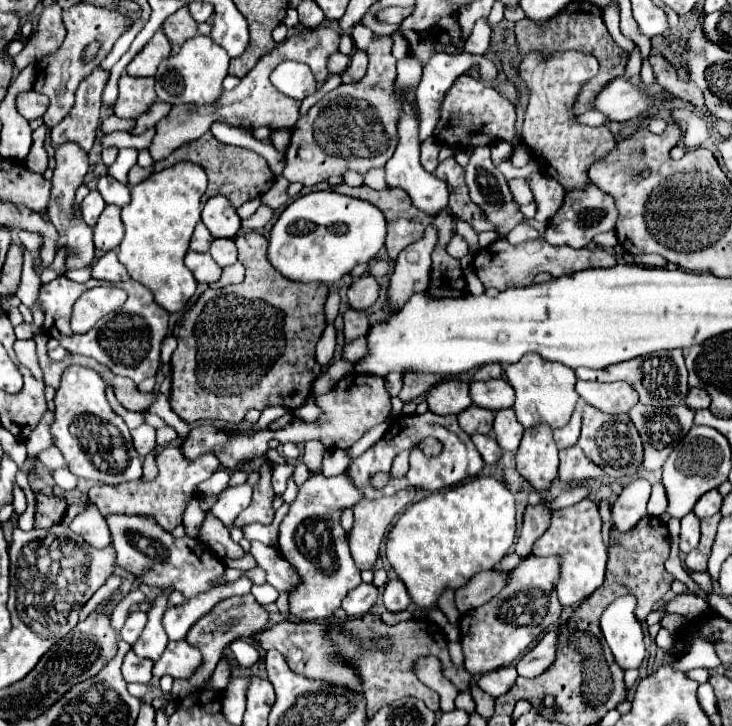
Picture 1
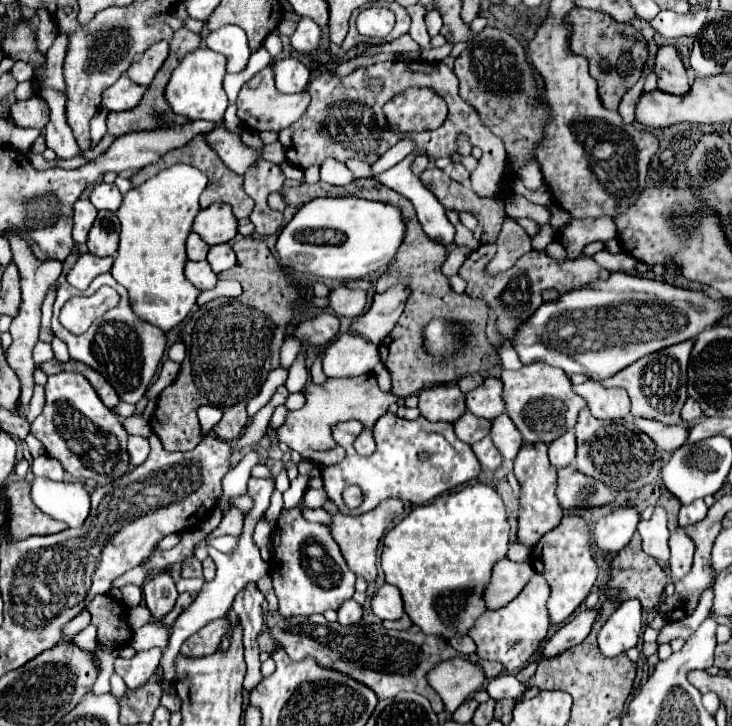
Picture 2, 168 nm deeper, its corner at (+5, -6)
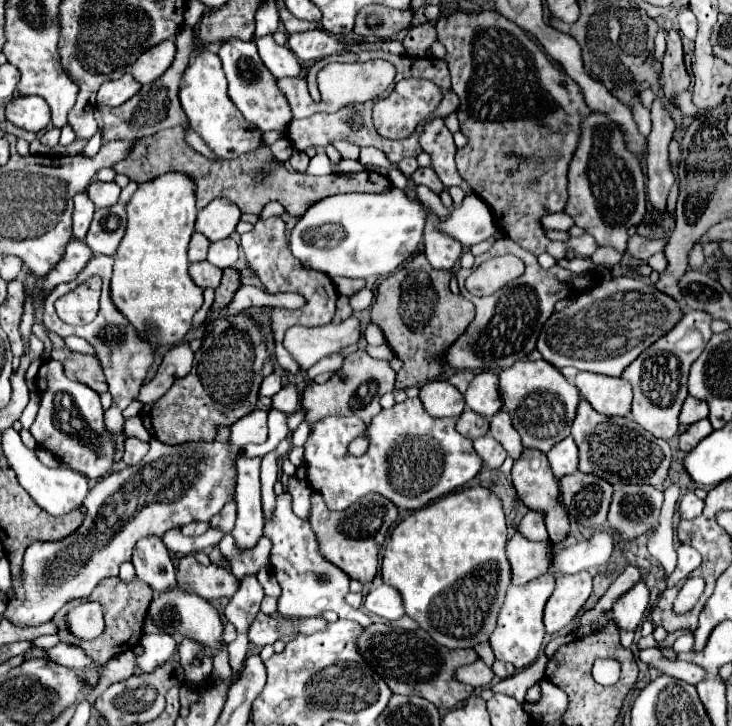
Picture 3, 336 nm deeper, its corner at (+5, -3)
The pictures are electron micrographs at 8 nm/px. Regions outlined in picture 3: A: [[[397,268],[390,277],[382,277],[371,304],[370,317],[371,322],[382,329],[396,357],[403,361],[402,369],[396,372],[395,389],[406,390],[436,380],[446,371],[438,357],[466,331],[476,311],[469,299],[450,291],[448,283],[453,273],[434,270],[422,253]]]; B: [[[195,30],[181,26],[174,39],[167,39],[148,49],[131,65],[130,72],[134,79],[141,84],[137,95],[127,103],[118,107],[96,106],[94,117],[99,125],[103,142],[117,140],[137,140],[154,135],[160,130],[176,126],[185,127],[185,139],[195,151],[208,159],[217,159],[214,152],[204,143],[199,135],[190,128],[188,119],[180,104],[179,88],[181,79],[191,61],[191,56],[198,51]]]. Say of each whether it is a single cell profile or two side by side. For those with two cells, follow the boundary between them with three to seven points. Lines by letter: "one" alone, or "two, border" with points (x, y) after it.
A: one
B: two, border (174, 39), (176, 50), (172, 62), (152, 82), (141, 86)

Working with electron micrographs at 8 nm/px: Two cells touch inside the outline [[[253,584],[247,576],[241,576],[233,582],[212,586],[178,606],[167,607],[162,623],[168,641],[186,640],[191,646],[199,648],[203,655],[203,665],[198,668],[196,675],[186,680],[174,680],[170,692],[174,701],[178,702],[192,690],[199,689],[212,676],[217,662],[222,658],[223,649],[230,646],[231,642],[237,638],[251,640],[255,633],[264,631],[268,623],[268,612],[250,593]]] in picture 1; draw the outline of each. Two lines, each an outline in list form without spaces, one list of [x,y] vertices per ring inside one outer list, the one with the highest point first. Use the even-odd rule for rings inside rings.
[[[241,576],[233,582],[212,586],[211,589],[200,592],[197,596],[186,600],[178,606],[167,607],[163,615],[168,641],[186,640],[187,633],[199,619],[203,619],[211,610],[230,596],[244,596],[249,594],[253,582],[247,576]]]
[[[245,594],[244,596],[230,596],[226,598],[222,603],[215,605],[215,607],[203,616],[203,619],[199,619],[194,627],[187,633],[186,642],[199,648],[203,655],[203,665],[198,668],[198,673],[193,675],[192,678],[175,679],[171,695],[174,701],[178,702],[182,697],[187,696],[194,689],[199,689],[204,681],[211,677],[216,665],[222,658],[223,649],[230,646],[231,642],[242,638],[245,640],[253,639],[255,633],[262,632],[265,629],[265,625],[268,623],[268,612],[265,610],[257,600],[255,600],[253,594]]]

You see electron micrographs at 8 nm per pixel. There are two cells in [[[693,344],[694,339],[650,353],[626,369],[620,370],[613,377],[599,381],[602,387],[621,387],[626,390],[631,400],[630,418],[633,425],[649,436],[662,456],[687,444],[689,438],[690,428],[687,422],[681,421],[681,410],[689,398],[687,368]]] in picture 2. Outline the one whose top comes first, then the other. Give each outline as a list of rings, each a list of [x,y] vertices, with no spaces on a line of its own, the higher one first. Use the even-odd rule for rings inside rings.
[[[694,339],[674,346],[668,346],[659,352],[648,354],[640,360],[620,370],[616,375],[599,381],[602,387],[621,387],[626,390],[631,400],[631,415],[633,417],[649,418],[662,422],[662,425],[674,425],[681,421],[681,410],[687,396],[687,368],[693,348]]]
[[[633,417],[631,420],[639,431],[649,436],[662,456],[666,452],[674,452],[680,446],[687,444],[690,432],[687,422],[678,421],[674,425],[662,425],[662,422],[649,418]]]

